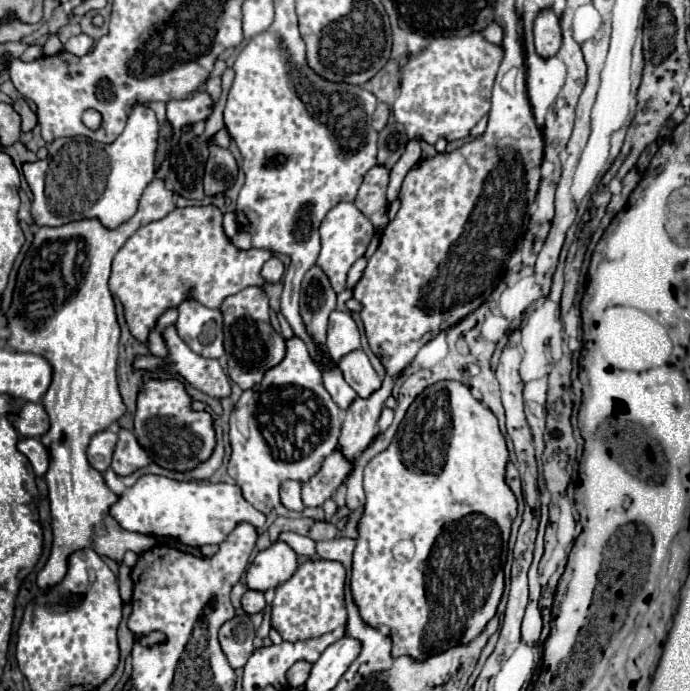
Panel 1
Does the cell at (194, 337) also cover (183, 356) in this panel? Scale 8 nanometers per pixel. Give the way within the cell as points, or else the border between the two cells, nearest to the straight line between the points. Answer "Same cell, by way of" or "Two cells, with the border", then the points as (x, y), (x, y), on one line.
Two cells, with the border (175, 324), (180, 338), (188, 345), (190, 350), (204, 358), (220, 360)

